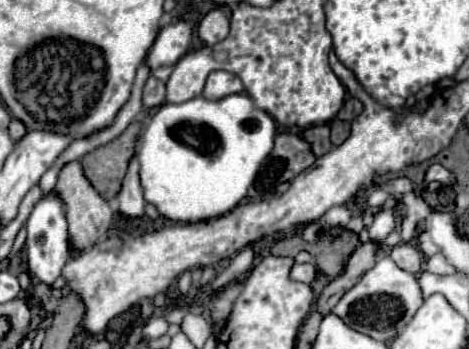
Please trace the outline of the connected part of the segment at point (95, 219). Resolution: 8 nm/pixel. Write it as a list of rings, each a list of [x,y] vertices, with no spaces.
[[[73,160],[69,164],[65,164],[59,170],[57,176],[57,186],[55,192],[61,196],[61,200],[65,202],[67,208],[67,222],[69,222],[69,234],[73,238],[73,246],[77,250],[85,250],[89,248],[93,242],[97,242],[97,238],[105,238],[107,230],[111,226],[111,218],[113,218],[113,210],[109,206],[109,202],[101,196],[101,192],[97,192],[93,188],[93,184],[87,180],[81,162]]]

